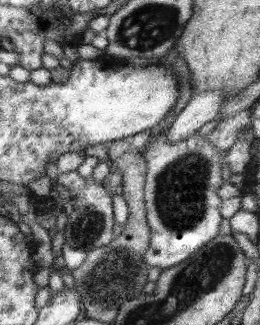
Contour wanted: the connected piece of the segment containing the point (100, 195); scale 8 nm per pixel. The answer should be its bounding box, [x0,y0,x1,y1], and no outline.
[56,170,113,252]

